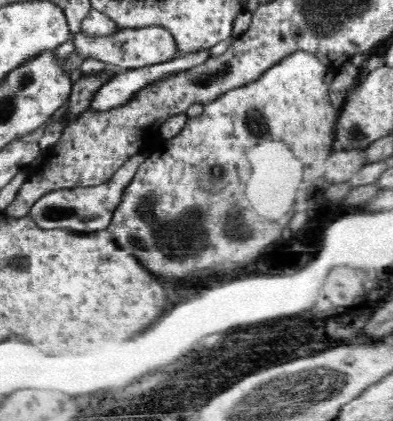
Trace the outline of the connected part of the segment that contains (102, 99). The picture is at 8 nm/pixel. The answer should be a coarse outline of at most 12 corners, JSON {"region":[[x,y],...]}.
{"region":[[208,48],[115,74],[90,107],[107,111],[171,73],[205,63]]}

